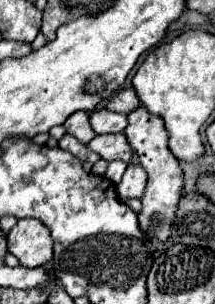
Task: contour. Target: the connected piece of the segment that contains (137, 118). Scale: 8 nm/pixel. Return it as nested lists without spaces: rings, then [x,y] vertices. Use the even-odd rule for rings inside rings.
[[[141,105],[141,109],[135,109],[135,111],[131,111],[131,115],[127,115],[127,121],[129,121],[129,125],[125,129],[125,137],[127,137],[129,145],[131,145],[131,149],[139,155],[141,167],[149,175],[149,183],[147,183],[145,195],[141,199],[143,209],[139,213],[139,225],[141,225],[141,231],[149,239],[167,241],[169,231],[171,231],[171,223],[175,219],[177,203],[181,199],[183,171],[179,167],[179,161],[175,159],[175,155],[167,147],[167,133],[165,133],[165,127],[163,127],[163,119],[159,115],[149,113]]]

